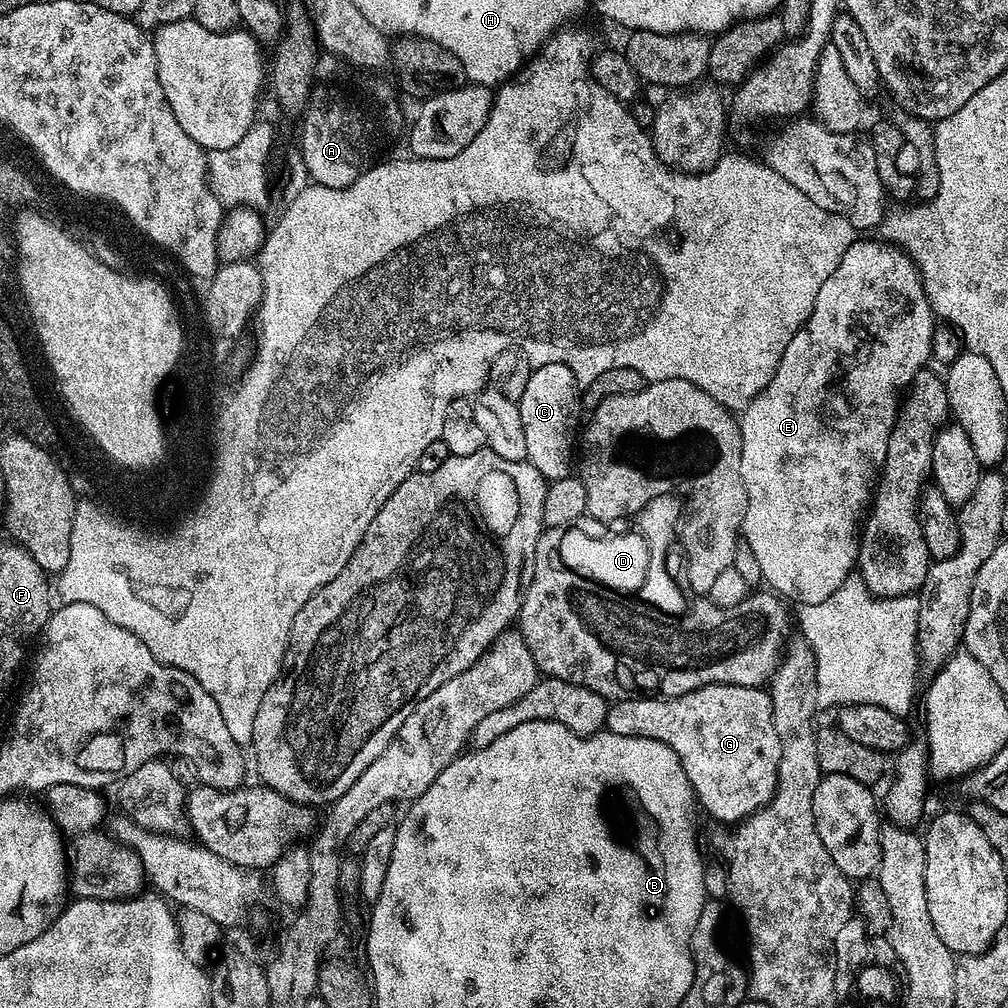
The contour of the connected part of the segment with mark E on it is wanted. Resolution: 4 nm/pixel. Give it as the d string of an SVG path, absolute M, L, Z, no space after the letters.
M857 239L856 243L846 250L846 254L842 254L838 266L832 271L830 278L822 282L814 298L814 310L810 314L808 323L792 335L770 382L738 416L742 442L740 473L748 503L748 509L744 515L742 538L750 546L750 550L754 550L754 558L758 558L758 566L762 566L763 583L785 601L793 600L793 605L796 606L817 604L825 598L830 598L830 594L834 594L834 590L838 590L838 586L842 586L845 578L857 567L858 525L874 495L874 481L886 458L886 446L890 442L896 413L902 403L902 393L927 365L924 363L927 362L928 355L932 352L934 313L926 298L926 290L919 270L916 269L915 262L901 248L881 242L879 239L876 240Z

